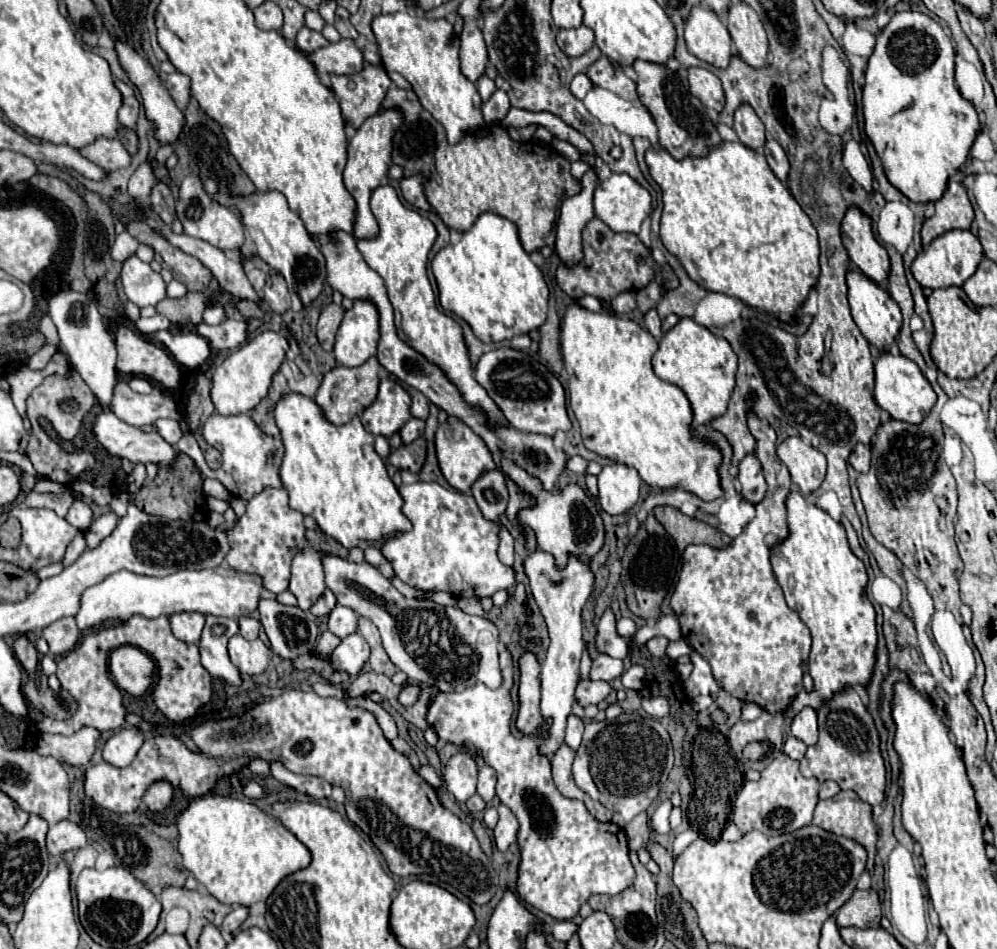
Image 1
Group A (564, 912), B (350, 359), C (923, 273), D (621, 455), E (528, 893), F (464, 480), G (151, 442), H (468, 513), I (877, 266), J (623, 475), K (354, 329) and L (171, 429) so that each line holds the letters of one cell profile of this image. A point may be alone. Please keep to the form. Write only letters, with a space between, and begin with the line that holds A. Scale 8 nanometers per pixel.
A E
B K
C
D
F
G
H
I
J
L

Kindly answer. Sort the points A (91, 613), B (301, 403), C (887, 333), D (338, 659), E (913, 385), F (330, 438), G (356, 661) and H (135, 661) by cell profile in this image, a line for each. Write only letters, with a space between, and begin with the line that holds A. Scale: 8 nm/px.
A
B F
C
D G
E
H

